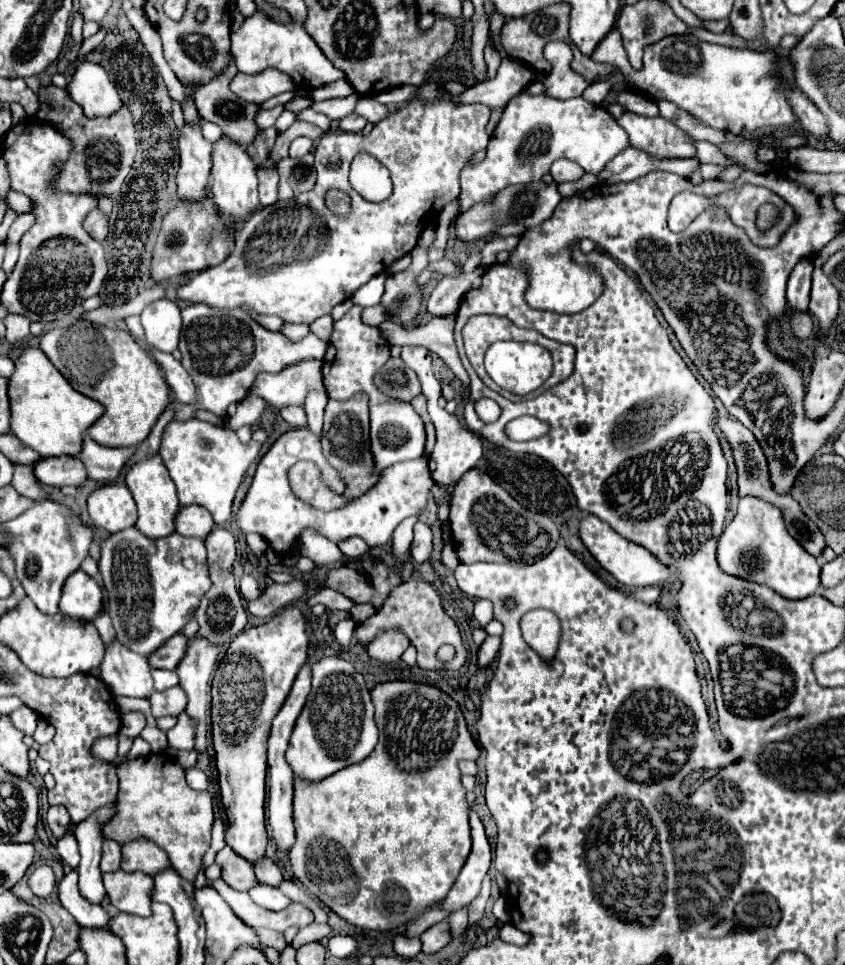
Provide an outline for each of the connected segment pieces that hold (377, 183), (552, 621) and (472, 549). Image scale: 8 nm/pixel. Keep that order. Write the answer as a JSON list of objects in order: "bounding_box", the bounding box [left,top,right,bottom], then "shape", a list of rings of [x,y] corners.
[{"bounding_box":[349,154,391,202],"shape":[[[359,154],[350,168],[349,181],[355,192],[371,202],[381,202],[391,194],[389,172],[383,164],[379,164],[373,156]]]},{"bounding_box":[520,611,561,660],"shape":[[[529,611],[522,617],[520,628],[525,642],[535,649],[539,656],[547,660],[555,656],[561,636],[561,624],[553,612]]]},{"bounding_box":[449,468,559,564],"shape":[[[477,468],[463,474],[463,480],[459,480],[459,484],[455,486],[451,498],[449,526],[453,532],[455,552],[463,564],[535,564],[543,556],[547,556],[559,540],[559,530],[547,514],[529,512]]]}]

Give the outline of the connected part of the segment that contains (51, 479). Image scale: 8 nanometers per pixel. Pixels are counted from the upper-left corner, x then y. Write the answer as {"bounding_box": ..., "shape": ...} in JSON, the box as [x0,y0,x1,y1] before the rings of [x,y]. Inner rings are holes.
{"bounding_box":[29,456,87,486],"shape":[[[49,456],[49,458],[39,458],[39,464],[29,464],[33,474],[41,484],[47,486],[79,486],[85,478],[87,472],[83,464],[73,458],[73,456]]]}

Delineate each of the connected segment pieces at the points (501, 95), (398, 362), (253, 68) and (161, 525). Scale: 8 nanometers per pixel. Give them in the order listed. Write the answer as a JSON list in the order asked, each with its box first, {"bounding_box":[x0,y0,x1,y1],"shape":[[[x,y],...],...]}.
[{"bounding_box":[455,58,537,110],"shape":[[[503,58],[497,76],[491,80],[485,80],[481,84],[473,84],[465,94],[455,96],[459,102],[479,102],[489,106],[491,110],[501,110],[505,108],[505,104],[521,94],[529,84],[533,84],[537,78],[537,72],[525,64],[521,64],[519,60],[511,60],[511,58]]]},{"bounding_box":[375,358,421,402],"shape":[[[389,358],[387,364],[375,374],[375,386],[397,400],[411,402],[415,396],[421,394],[419,376],[405,366],[401,358]]]},{"bounding_box":[230,12,343,88],"shape":[[[255,12],[253,16],[249,16],[247,20],[239,26],[239,30],[231,32],[230,41],[231,41],[231,54],[235,58],[235,64],[239,68],[239,72],[245,72],[245,74],[257,74],[265,68],[277,68],[285,74],[289,74],[295,82],[295,86],[299,88],[319,88],[323,84],[333,84],[337,80],[343,78],[343,72],[337,70],[329,60],[327,56],[319,50],[319,46],[311,40],[311,36],[305,32],[303,28],[303,18],[305,18],[305,12],[303,16],[295,16],[291,24],[275,24],[273,20],[269,20],[267,16],[263,16],[261,12]]]},{"bounding_box":[125,454,179,538],"shape":[[[159,454],[155,456],[145,456],[143,460],[135,462],[127,474],[125,474],[125,484],[133,494],[133,500],[137,502],[137,510],[139,510],[139,518],[137,518],[137,528],[147,536],[147,538],[163,538],[175,532],[175,524],[173,518],[179,512],[179,500],[175,494],[175,484],[171,480],[171,476],[167,476],[167,468],[161,460]]]}]

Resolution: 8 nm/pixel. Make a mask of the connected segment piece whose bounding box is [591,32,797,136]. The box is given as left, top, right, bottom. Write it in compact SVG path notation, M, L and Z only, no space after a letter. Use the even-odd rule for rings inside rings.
M609 32L605 36L605 40L593 50L591 58L595 62L615 64L623 74L627 74L631 78L633 88L637 92L641 92L643 96L669 100L669 102L677 104L679 108L683 108L683 110L691 112L693 116L697 116L703 124L709 124L717 130L729 130L733 134L745 134L745 136L763 136L769 130L777 130L779 126L781 128L793 126L797 122L795 114L791 112L791 104L787 100L787 96L795 88L793 66L791 66L789 56L783 56L779 52L759 52L747 50L747 48L715 46L715 44L701 42L695 36L681 34L681 36L667 36L661 42L647 46L645 56L643 56L643 70L637 72L637 70L631 68L631 64L627 60L623 44L619 42L619 34Z

